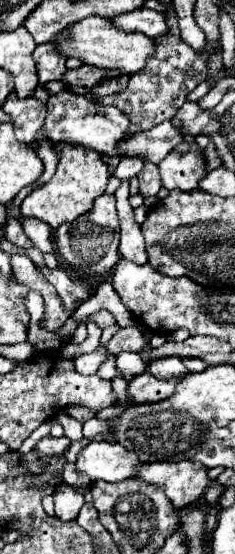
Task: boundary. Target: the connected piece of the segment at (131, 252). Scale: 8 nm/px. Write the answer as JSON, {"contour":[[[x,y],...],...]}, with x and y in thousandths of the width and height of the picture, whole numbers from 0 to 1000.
{"contour":[[[545,323],[511,330],[511,338],[485,348],[494,356],[494,377],[511,395],[511,460],[528,468],[562,468],[570,475],[613,478],[630,471],[621,449],[613,449],[613,428],[596,421],[596,406],[570,399],[570,381],[545,366]]]}

